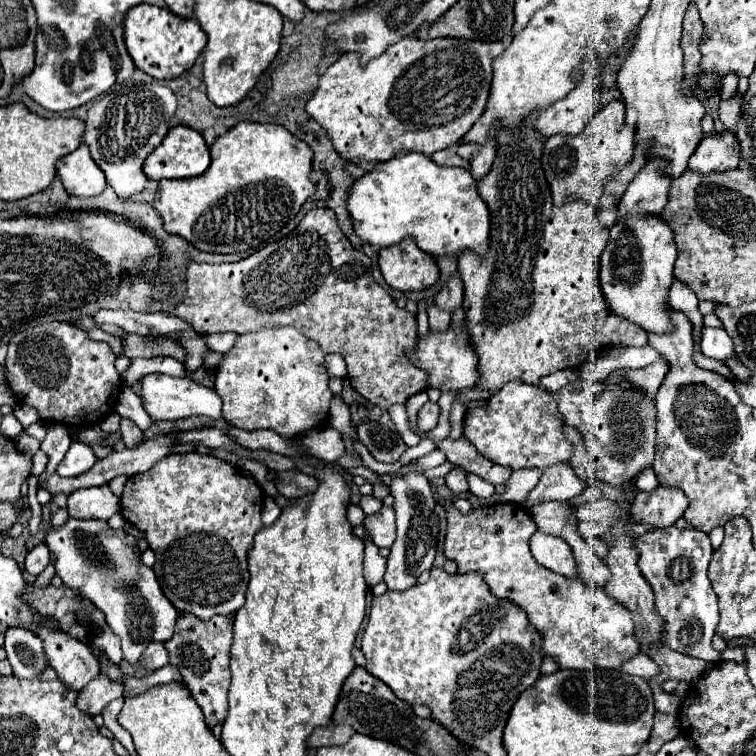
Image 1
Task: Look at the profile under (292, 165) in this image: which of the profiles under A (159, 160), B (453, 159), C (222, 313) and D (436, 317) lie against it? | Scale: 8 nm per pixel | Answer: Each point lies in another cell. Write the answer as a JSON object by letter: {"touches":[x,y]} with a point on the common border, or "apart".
{"A":{"touches":[191,176]},"B":"apart","C":{"touches":[261,248]},"D":"apart"}

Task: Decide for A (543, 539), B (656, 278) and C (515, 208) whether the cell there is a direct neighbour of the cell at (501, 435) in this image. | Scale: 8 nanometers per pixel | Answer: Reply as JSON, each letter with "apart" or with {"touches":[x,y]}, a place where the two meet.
{"A":"apart","B":"apart","C":{"touches":[518,380]}}

